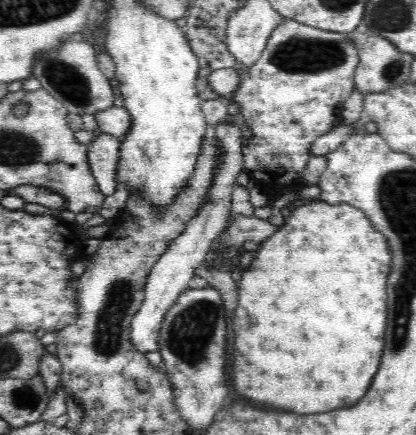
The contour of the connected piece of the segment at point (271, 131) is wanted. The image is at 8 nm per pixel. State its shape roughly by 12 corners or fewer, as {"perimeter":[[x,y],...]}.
{"perimeter":[[283,17],[231,96],[243,169],[297,186],[342,124],[360,62],[347,34]]}

